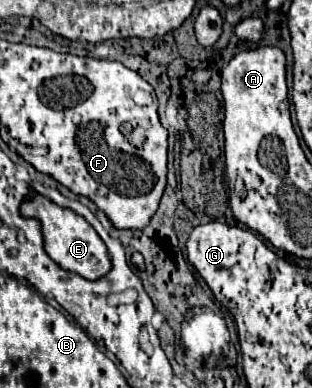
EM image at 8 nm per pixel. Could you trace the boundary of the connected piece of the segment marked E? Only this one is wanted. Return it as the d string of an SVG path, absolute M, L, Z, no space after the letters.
M31 194L31 198L23 202L21 214L35 216L41 220L45 250L63 270L75 272L87 280L99 280L111 270L111 258L107 252L107 246L99 238L99 234L87 224L85 218L81 218L75 212L69 212L67 208L61 208L61 206L45 200L43 196L37 196L37 194Z

